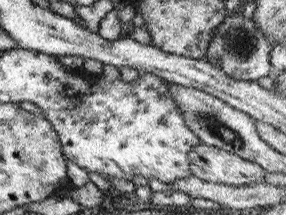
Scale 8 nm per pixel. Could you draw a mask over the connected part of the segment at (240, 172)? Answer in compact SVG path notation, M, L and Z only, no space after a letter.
M203 142L191 150L188 160L192 176L215 184L241 186L263 182L267 173L257 163Z

